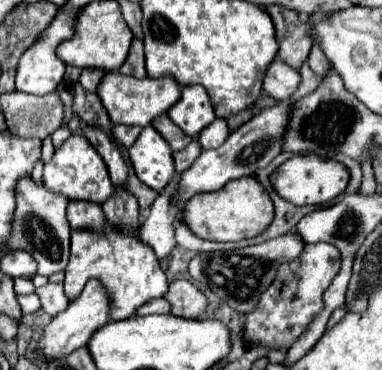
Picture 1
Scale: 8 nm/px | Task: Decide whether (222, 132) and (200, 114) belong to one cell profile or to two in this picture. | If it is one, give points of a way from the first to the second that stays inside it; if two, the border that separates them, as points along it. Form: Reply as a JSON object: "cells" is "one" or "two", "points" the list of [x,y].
{"cells":"two","points":[[197,139],[197,137],[200,135],[200,132],[204,128],[206,128],[206,126],[212,124],[212,122],[214,122],[214,120],[217,117]]}

